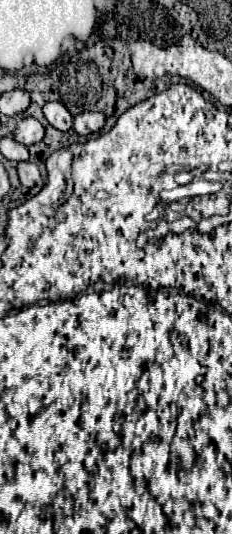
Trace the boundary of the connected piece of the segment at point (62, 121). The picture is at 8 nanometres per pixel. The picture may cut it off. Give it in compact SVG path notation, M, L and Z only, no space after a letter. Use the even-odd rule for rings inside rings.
M45 103L43 115L49 121L49 125L55 127L55 129L59 129L59 131L69 131L71 125L73 125L73 117L65 109L63 103Z

